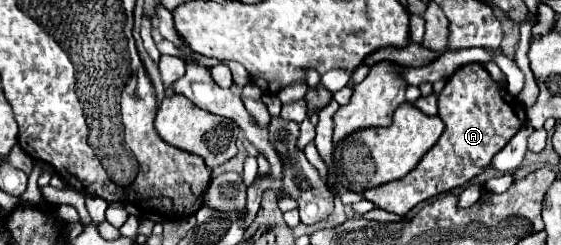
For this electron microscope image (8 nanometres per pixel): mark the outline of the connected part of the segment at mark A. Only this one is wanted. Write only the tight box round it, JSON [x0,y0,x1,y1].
[365,63,525,215]

